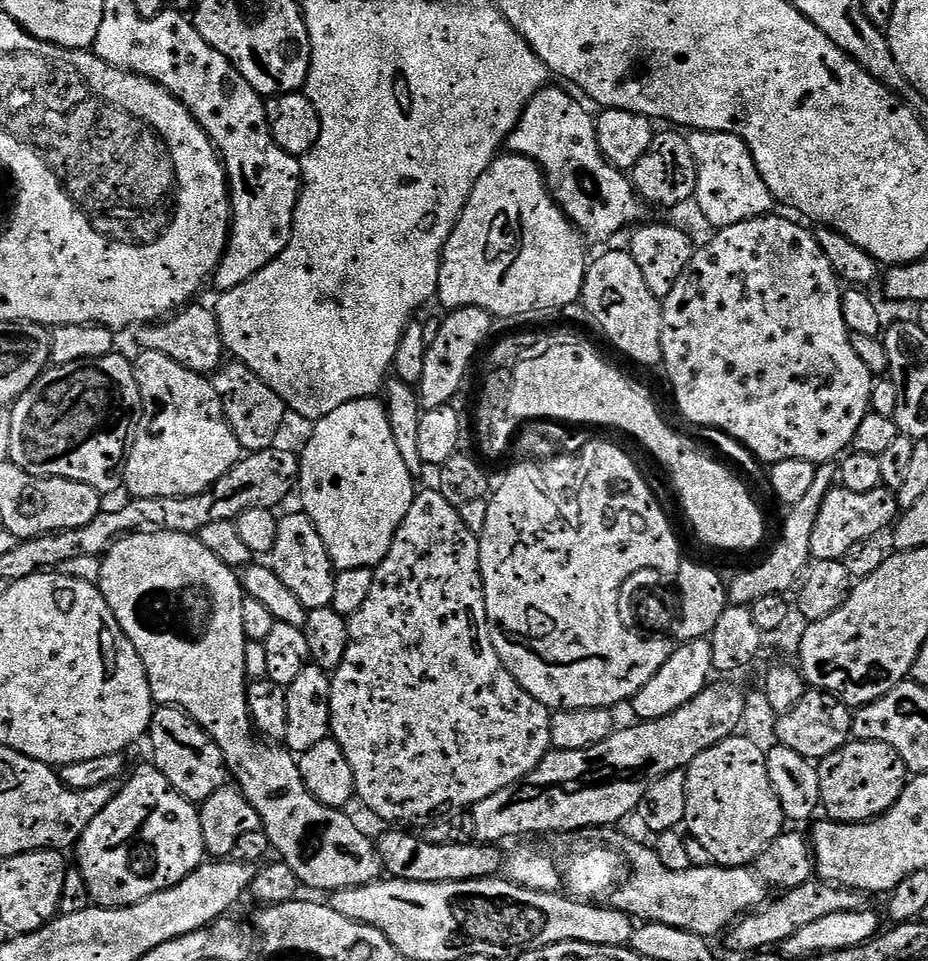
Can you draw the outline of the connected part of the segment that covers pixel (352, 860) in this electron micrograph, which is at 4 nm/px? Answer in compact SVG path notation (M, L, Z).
M159 530L129 532L128 535L121 536L120 539L104 553L100 561L98 587L101 594L106 598L110 610L114 610L114 618L118 618L118 626L122 626L122 630L134 642L134 650L138 650L142 662L146 666L148 681L150 682L150 694L152 695L153 701L160 706L181 708L184 712L188 712L190 718L194 718L194 722L198 722L198 726L202 726L202 730L206 730L206 734L210 734L210 738L214 738L214 742L218 742L218 746L224 755L224 761L228 764L228 771L231 779L234 781L235 787L239 788L240 793L248 799L250 806L254 806L254 810L258 810L262 830L268 836L269 845L271 845L274 852L276 852L275 855L279 857L279 859L285 860L290 866L290 870L294 870L294 874L298 874L301 885L303 885L305 889L321 888L325 894L331 894L343 888L373 884L375 880L381 879L382 865L380 863L380 853L374 840L371 840L371 838L347 816L349 814L347 811L339 808L331 808L322 802L318 802L318 798L314 798L314 794L310 794L310 790L302 778L302 770L300 769L297 757L289 752L287 747L261 738L256 729L252 727L252 715L248 709L248 686L250 681L248 678L248 671L246 670L246 646L249 641L244 633L244 615L242 614L242 606L244 605L246 593L241 577L237 575L234 569L221 562L220 559L203 544L199 535L187 536L186 534L178 534L177 532L161 532Z

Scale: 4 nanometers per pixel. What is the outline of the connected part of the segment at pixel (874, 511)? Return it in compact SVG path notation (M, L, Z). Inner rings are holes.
M839 486L831 488L818 512L818 522L814 522L814 535L810 538L812 560L843 560L857 542L887 533L900 511L896 493L891 488L881 486L870 490L870 494L854 494L854 490Z

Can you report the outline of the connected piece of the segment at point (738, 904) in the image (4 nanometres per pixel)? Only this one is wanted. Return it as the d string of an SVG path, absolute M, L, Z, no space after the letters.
M628 844L622 848L622 852L630 865L630 875L611 893L610 904L640 922L665 924L705 938L713 938L719 932L727 933L741 916L747 916L749 912L761 907L770 896L764 881L748 866L691 867L675 872L662 866L655 847Z

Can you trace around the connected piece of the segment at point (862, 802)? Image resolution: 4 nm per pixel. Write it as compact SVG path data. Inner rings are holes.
M852 740L819 761L818 786L823 815L839 824L867 824L898 802L909 776L894 746L877 740Z

